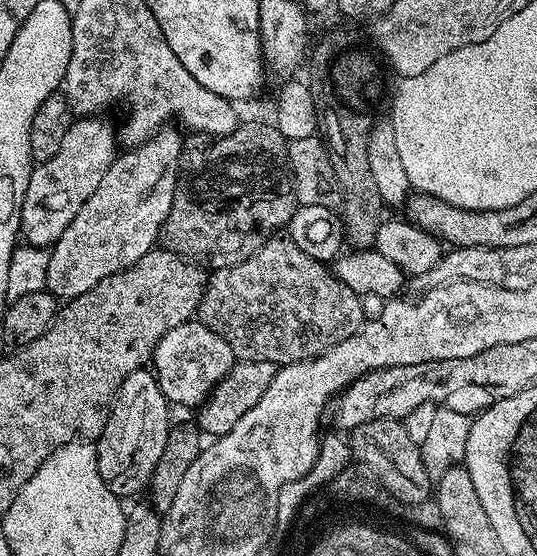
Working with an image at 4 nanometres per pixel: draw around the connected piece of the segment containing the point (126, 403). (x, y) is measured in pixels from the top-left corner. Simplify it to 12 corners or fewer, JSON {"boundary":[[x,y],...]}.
{"boundary":[[132,371],[96,442],[100,479],[143,492],[164,455],[171,406]]}

